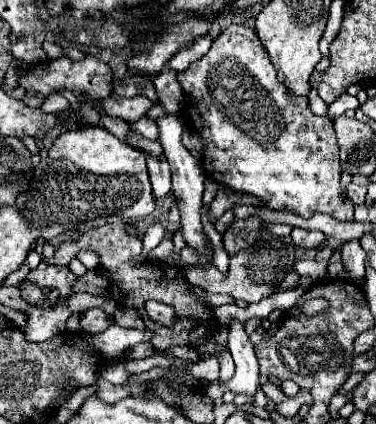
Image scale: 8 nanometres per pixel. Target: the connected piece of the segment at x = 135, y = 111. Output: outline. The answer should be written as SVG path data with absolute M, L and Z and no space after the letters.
M110 94L108 98L104 98L100 102L102 110L108 114L108 116L114 116L114 118L122 118L126 122L136 122L140 120L154 104L146 98L146 96L136 96L136 98L120 98L116 94Z

